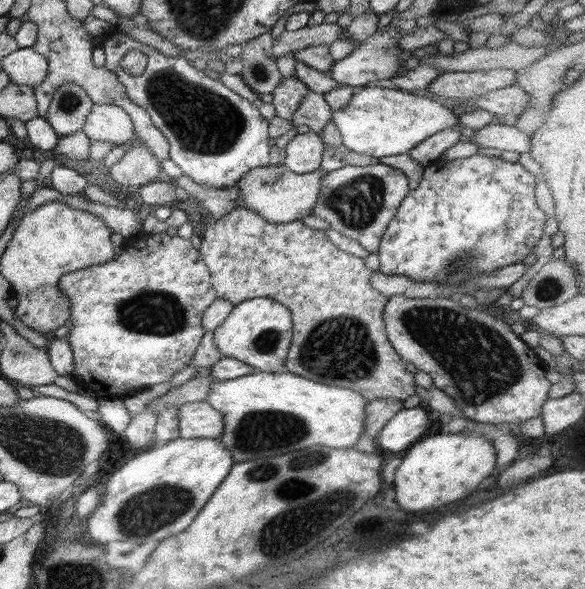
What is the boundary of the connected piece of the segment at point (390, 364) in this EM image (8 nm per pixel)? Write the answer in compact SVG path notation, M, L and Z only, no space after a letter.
M236 206L227 214L222 215L213 224L206 226L203 236L201 237L199 246L199 255L205 262L206 268L210 274L210 284L215 290L216 296L222 300L236 305L243 300L250 300L251 298L271 298L276 302L285 306L291 314L292 323L292 340L288 347L288 352L284 361L284 371L291 372L296 376L302 376L306 380L312 382L320 382L326 386L338 386L338 388L347 388L356 394L359 394L366 402L374 399L395 398L396 400L406 400L408 396L414 394L414 381L412 373L404 369L404 362L394 352L392 346L388 342L385 335L385 326L382 320L382 307L387 301L387 297L379 292L376 292L370 286L371 271L366 268L363 259L356 257L350 253L339 250L328 241L328 237L324 235L322 230L314 230L303 225L300 220L282 224L268 224L262 220L255 212L244 208L243 206Z

